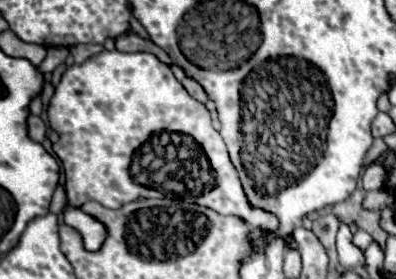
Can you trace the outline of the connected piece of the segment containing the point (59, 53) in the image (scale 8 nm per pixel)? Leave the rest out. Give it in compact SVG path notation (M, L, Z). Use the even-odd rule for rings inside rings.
M49 47L45 61L39 65L39 71L51 73L57 65L61 65L67 59L67 55L69 55L69 49L65 49L65 47Z

